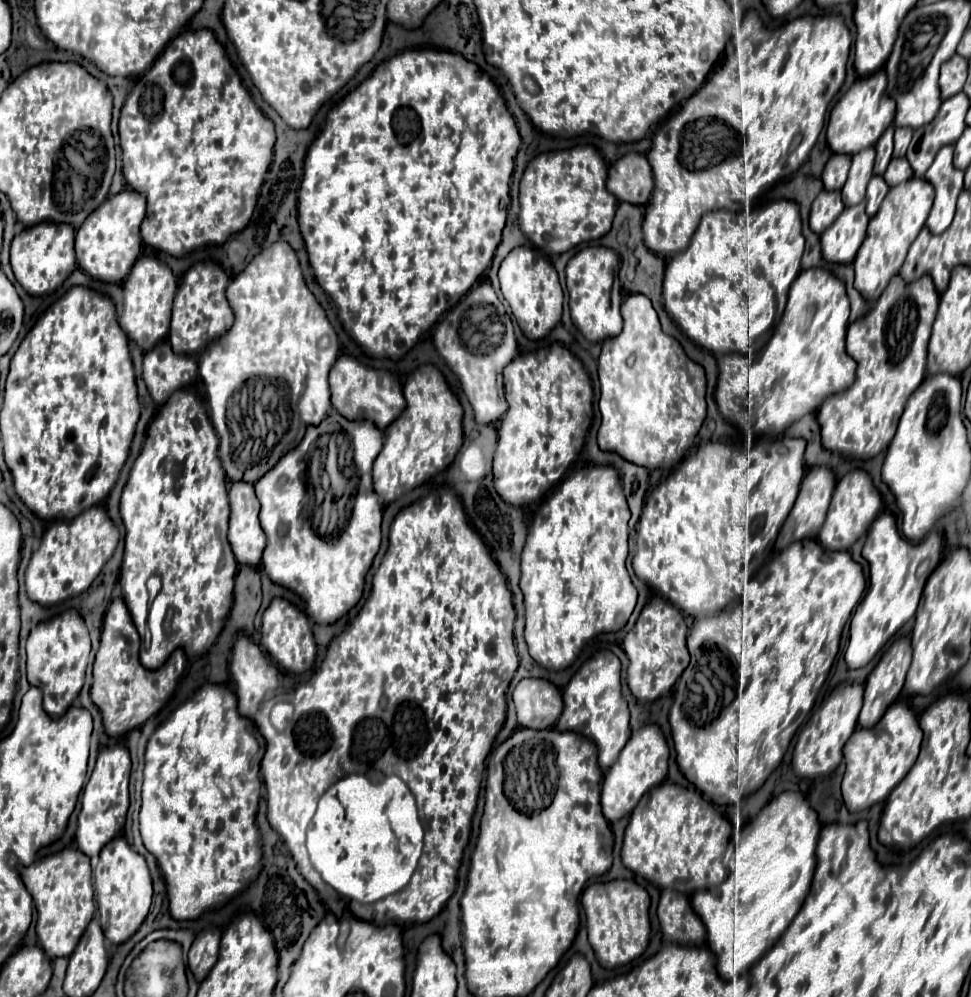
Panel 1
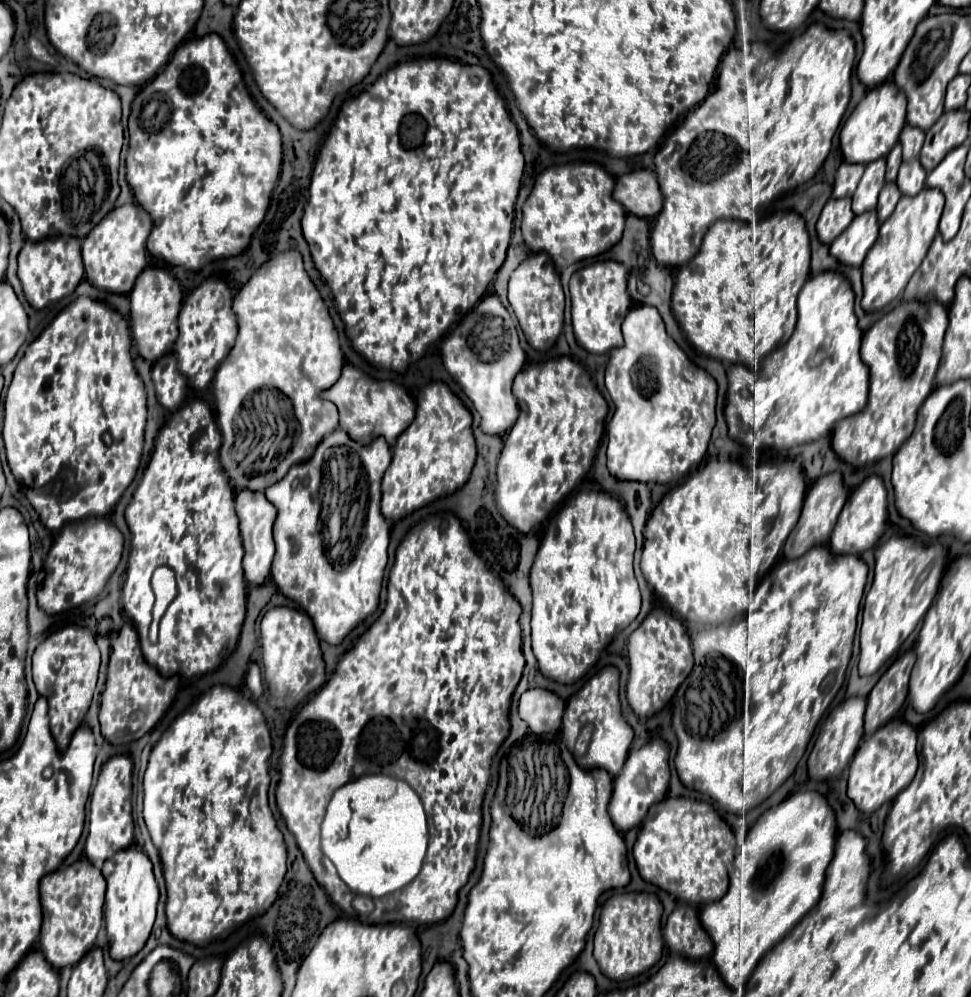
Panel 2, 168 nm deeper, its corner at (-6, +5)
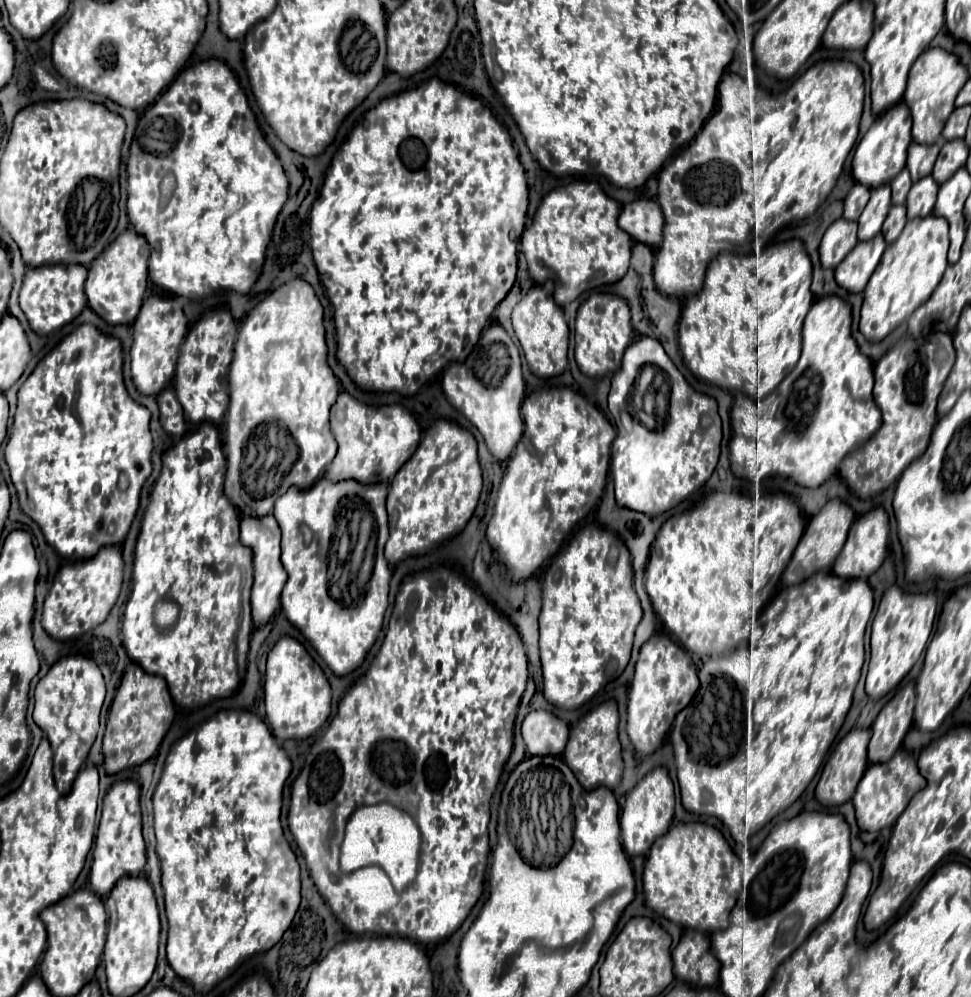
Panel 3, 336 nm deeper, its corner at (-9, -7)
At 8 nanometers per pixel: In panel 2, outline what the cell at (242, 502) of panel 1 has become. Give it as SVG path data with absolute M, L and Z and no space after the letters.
M249 489L237 491L235 497L235 509L237 509L237 517L239 517L239 525L241 525L241 537L243 537L243 547L245 547L245 559L243 559L243 567L245 567L245 579L251 587L259 587L263 585L269 575L271 575L271 563L273 563L273 555L275 555L275 543L273 543L273 523L277 517L277 509L267 501L267 497L263 493L253 493Z

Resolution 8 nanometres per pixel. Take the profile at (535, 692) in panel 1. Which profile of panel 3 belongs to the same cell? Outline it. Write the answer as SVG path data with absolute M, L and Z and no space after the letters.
M530 711L522 723L522 737L530 755L560 755L568 741L568 723L550 711Z

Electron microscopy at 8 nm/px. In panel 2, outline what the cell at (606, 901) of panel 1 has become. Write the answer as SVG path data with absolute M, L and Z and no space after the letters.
M615 895L611 897L603 911L599 929L595 933L595 959L605 977L613 981L633 979L647 969L651 969L663 955L663 935L661 935L661 915L663 905L655 895Z

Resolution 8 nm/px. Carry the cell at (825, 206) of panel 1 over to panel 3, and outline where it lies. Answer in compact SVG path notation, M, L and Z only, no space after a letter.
M836 219L826 229L822 243L820 243L822 267L834 269L848 255L848 251L858 243L856 231L858 231L858 223L846 221L846 219Z

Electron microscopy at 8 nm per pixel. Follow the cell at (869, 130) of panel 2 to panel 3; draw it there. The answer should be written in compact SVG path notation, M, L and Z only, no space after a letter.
M900 101L900 103L892 105L892 109L886 109L884 113L880 113L854 149L854 157L852 157L854 179L868 187L880 187L880 185L890 183L906 165L906 149L912 141L910 127L912 127L912 117L910 117L910 109L904 101Z

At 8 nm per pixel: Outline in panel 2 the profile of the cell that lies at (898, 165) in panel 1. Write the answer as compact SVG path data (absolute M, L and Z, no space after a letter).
M913 159L909 163L903 163L899 169L899 177L897 177L897 187L901 189L903 195L917 195L923 187L925 187L925 169L921 167L919 159Z

